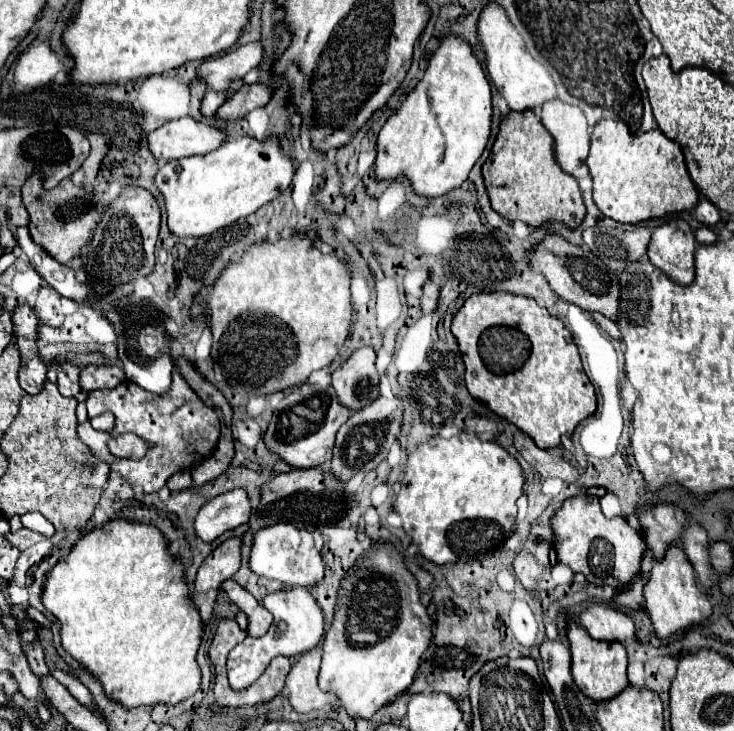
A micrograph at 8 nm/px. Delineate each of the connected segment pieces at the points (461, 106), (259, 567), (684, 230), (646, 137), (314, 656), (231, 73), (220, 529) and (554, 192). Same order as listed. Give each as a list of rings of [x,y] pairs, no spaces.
[[[456,34],[442,38],[428,60],[428,68],[402,106],[386,120],[378,134],[376,176],[410,178],[414,192],[436,198],[458,188],[482,156],[490,138],[492,96],[486,74],[472,46]]]
[[[274,524],[256,532],[250,554],[250,568],[260,576],[280,580],[284,586],[312,588],[324,578],[324,562],[314,544],[312,532],[296,528],[292,524]]]
[[[668,220],[658,226],[648,246],[650,262],[672,282],[688,286],[694,282],[696,238],[684,220]]]
[[[602,120],[594,128],[586,164],[594,180],[596,206],[604,216],[622,224],[638,224],[650,218],[692,210],[700,198],[686,170],[680,146],[660,130],[630,134],[622,120]]]
[[[320,646],[312,648],[312,652],[304,652],[298,662],[292,666],[288,678],[286,678],[286,688],[290,696],[290,704],[294,710],[306,714],[310,710],[322,710],[326,704],[336,706],[338,700],[332,696],[332,692],[324,692],[318,686],[318,668],[320,668]]]
[[[252,42],[238,46],[232,52],[216,56],[214,60],[204,60],[198,76],[214,90],[226,90],[228,84],[236,78],[244,78],[246,72],[256,68],[264,58],[262,42]]]
[[[234,488],[230,492],[218,494],[200,508],[194,522],[196,534],[204,542],[212,542],[226,530],[248,522],[250,510],[250,498],[244,488]]]
[[[532,110],[522,114],[510,112],[500,124],[498,138],[492,146],[492,154],[482,166],[482,174],[492,208],[510,222],[520,220],[530,228],[540,228],[548,222],[562,222],[570,230],[576,230],[586,216],[576,178],[566,174],[554,160],[552,136]]]

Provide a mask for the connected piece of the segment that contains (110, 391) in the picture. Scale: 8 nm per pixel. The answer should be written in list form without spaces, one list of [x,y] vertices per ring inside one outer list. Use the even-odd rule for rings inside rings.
[[[174,368],[172,372],[172,388],[168,390],[168,396],[152,396],[152,392],[144,392],[138,384],[132,384],[128,380],[120,382],[116,388],[104,388],[104,390],[92,390],[86,400],[88,406],[88,420],[78,424],[78,436],[84,444],[92,448],[98,460],[104,460],[112,464],[116,458],[110,454],[106,442],[110,436],[118,436],[124,432],[134,432],[142,436],[144,440],[152,442],[152,448],[142,460],[126,460],[120,458],[120,466],[110,466],[112,470],[120,472],[134,488],[144,492],[158,492],[166,480],[186,468],[192,468],[192,464],[200,464],[202,460],[210,458],[220,436],[220,420],[212,408],[208,408],[196,392],[190,390],[188,382],[180,376],[180,372]],[[112,412],[114,414],[114,430],[102,432],[94,430],[90,424],[90,418]]]

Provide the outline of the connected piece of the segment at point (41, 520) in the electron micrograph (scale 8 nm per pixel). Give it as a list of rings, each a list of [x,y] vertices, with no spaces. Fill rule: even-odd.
[[[34,512],[34,514],[24,514],[22,516],[22,524],[34,532],[40,532],[40,534],[46,534],[46,536],[52,536],[56,530],[52,526],[52,522],[48,522],[48,518],[44,518],[42,514]]]

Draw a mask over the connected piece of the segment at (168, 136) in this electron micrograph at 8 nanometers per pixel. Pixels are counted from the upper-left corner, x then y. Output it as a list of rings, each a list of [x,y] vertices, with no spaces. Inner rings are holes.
[[[190,116],[170,120],[148,136],[150,152],[156,160],[176,160],[194,154],[208,154],[220,148],[226,132]]]

